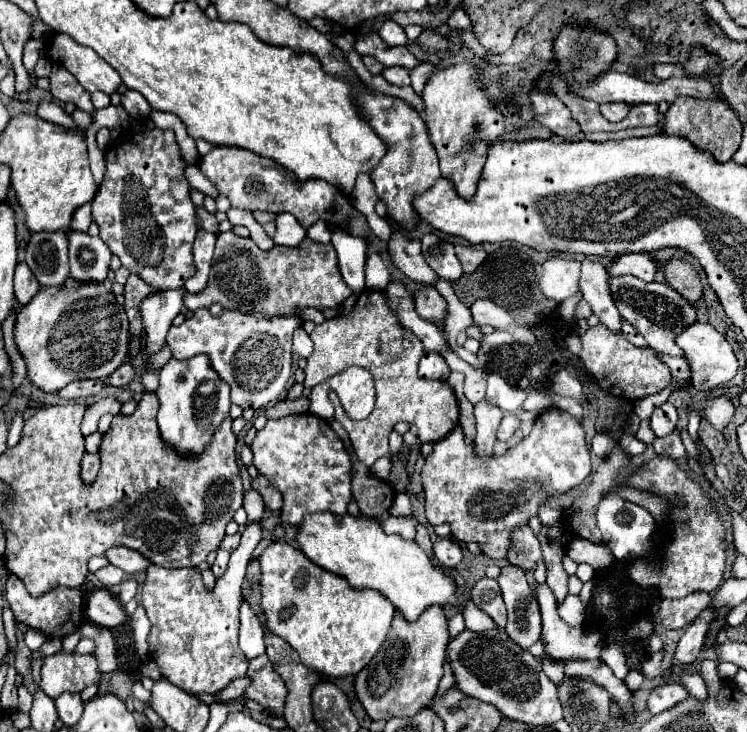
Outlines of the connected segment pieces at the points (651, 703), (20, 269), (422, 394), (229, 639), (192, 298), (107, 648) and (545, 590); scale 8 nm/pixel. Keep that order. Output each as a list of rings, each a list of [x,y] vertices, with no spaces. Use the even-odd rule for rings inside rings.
[[[659,685],[655,689],[651,689],[649,697],[647,697],[647,709],[651,715],[657,715],[665,709],[671,709],[673,705],[677,705],[679,701],[683,701],[687,697],[687,689],[681,685]]]
[[[19,263],[15,269],[15,297],[21,305],[27,305],[31,297],[39,291],[39,281],[31,273],[31,269],[25,263]]]
[[[365,289],[347,317],[327,319],[323,325],[317,325],[309,337],[313,341],[313,353],[307,357],[305,387],[315,387],[349,367],[363,367],[371,371],[375,379],[375,409],[363,421],[349,419],[337,399],[337,393],[329,391],[329,399],[335,405],[335,419],[349,433],[357,459],[367,467],[389,453],[389,435],[399,421],[417,425],[419,439],[423,443],[437,443],[457,427],[459,403],[453,389],[445,381],[419,379],[417,365],[425,353],[423,343],[417,335],[411,335],[409,329],[401,329],[397,313],[391,311],[389,299],[385,299],[383,291]]]
[[[261,521],[245,525],[241,543],[231,553],[227,571],[217,579],[215,589],[211,591],[202,584],[202,575],[197,568],[168,569],[151,565],[147,569],[141,605],[145,607],[151,621],[149,655],[159,665],[161,675],[189,695],[215,695],[233,679],[247,673],[249,663],[237,643],[237,611],[243,603],[241,585],[245,569],[261,539]]]
[[[225,231],[217,235],[211,265],[209,285],[205,291],[183,295],[183,303],[189,311],[209,309],[213,303],[219,303],[223,309],[261,311],[261,315],[267,319],[301,319],[301,309],[337,309],[353,293],[341,277],[333,245],[323,245],[309,237],[295,247],[275,245],[271,251],[261,251],[251,239],[243,239],[233,231]]]
[[[83,623],[81,625],[81,637],[89,637],[95,641],[95,655],[97,655],[97,663],[99,663],[99,671],[109,673],[115,671],[119,667],[117,661],[117,653],[115,653],[115,639],[113,633],[107,627],[99,627],[95,623]]]
[[[545,583],[535,585],[537,603],[543,617],[541,639],[547,645],[547,655],[555,659],[597,659],[603,649],[603,635],[597,631],[583,631],[581,627],[567,625],[557,613],[553,591]]]

